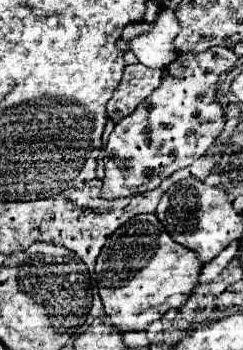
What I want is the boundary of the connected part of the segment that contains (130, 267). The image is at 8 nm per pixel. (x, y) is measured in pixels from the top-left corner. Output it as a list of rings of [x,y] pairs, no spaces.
[[[154,214],[134,216],[124,226],[120,226],[112,238],[106,240],[96,262],[96,274],[98,274],[100,298],[104,302],[104,310],[118,330],[146,330],[146,326],[154,320],[160,320],[166,310],[180,308],[188,300],[192,288],[198,284],[202,266],[204,264],[196,258],[192,250],[184,248],[182,244],[174,242],[168,236],[168,232]]]

